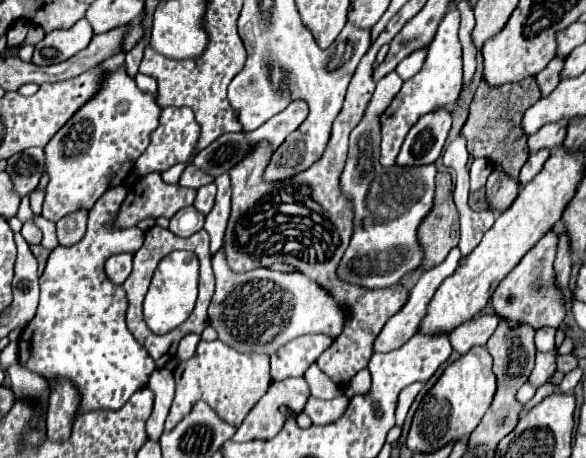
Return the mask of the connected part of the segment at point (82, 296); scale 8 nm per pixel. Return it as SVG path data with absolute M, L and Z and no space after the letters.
M123 185L113 187L99 197L99 201L89 211L89 225L85 237L71 245L51 251L47 259L47 267L39 279L41 285L41 299L37 307L37 315L33 321L23 329L19 337L19 363L29 369L31 373L55 381L55 379L69 379L75 383L81 401L75 413L75 419L81 417L85 411L97 411L97 409L121 409L127 399L137 391L143 389L149 381L151 371L155 369L155 363L147 349L135 341L135 337L129 333L125 325L125 311L127 311L127 299L121 285L113 285L107 281L107 275L103 271L105 261L115 253L135 253L143 245L143 231L139 227L129 229L115 229L113 217L125 199L127 189Z

